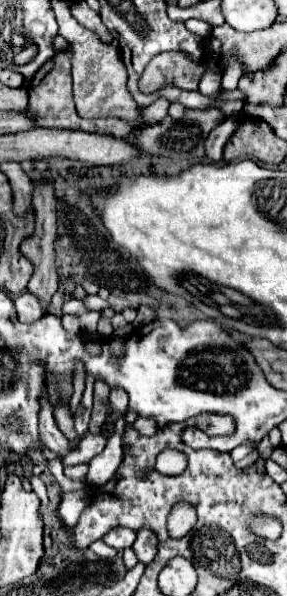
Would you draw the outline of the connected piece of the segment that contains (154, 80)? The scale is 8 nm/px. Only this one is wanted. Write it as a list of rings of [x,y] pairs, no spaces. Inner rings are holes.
[[[165,51],[151,59],[139,79],[139,87],[143,93],[151,93],[165,83],[173,83],[181,89],[195,91],[205,71],[207,69],[193,69],[193,63],[189,63],[189,57],[183,57],[181,51]]]

